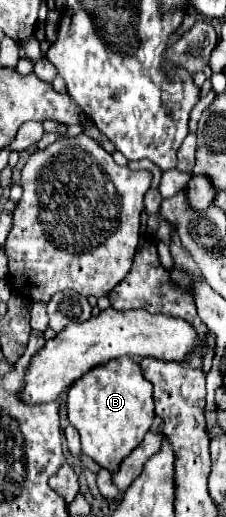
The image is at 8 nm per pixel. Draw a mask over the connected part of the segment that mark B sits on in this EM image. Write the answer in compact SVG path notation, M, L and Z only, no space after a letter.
M129 357L93 367L67 393L69 423L81 435L83 453L107 471L119 469L119 463L143 441L155 417L153 409L153 385L143 377L139 363Z

